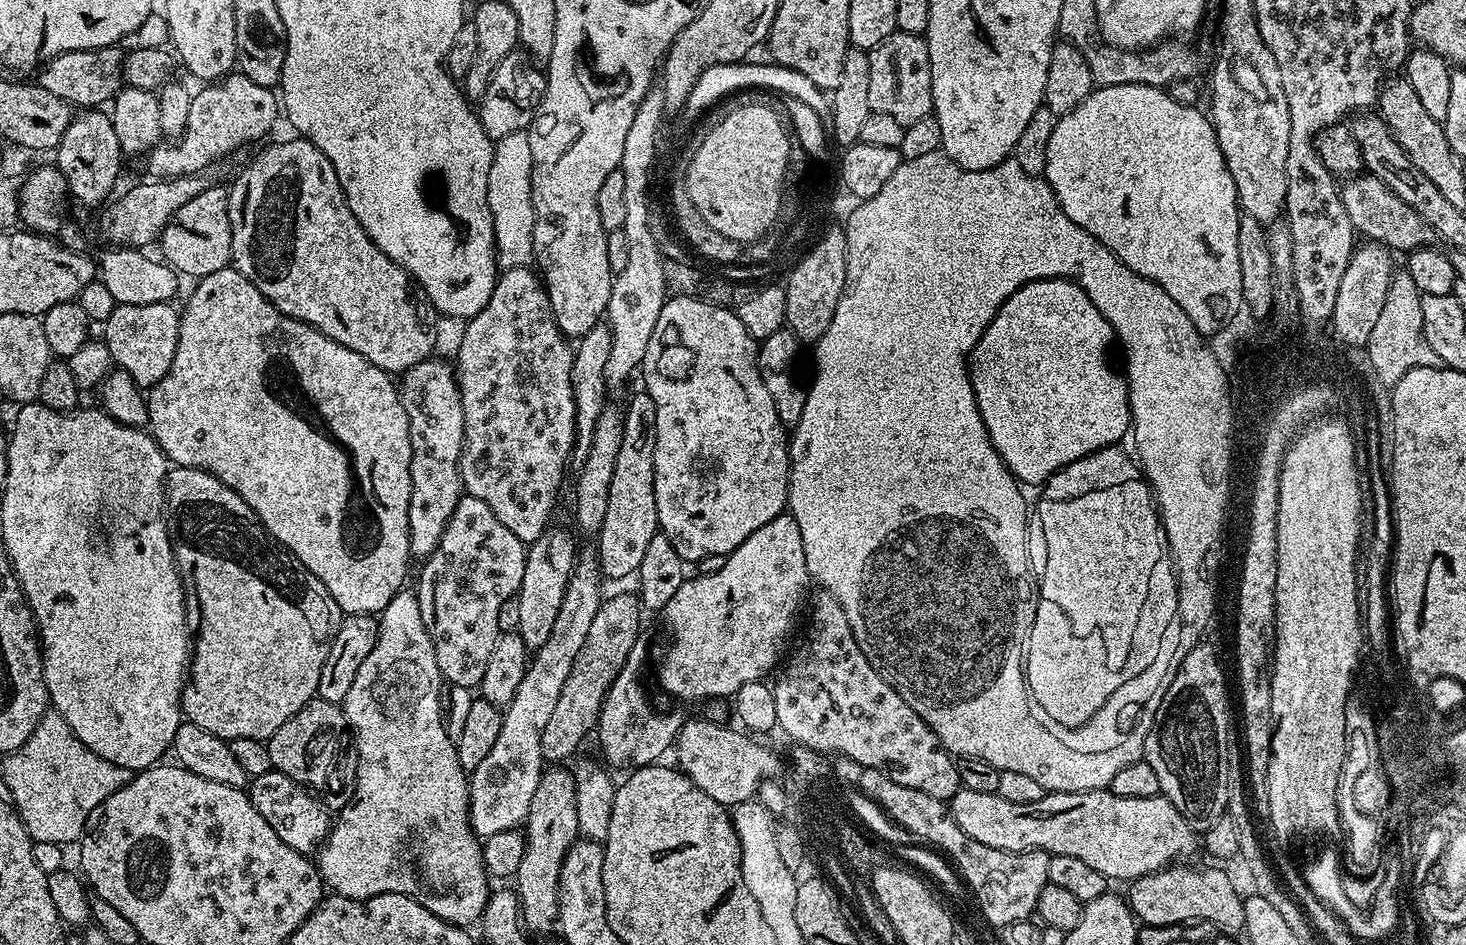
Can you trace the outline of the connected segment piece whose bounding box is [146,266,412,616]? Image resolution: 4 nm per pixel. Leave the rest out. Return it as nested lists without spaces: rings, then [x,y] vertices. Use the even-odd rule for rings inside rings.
[[[235,266],[218,270],[209,276],[199,277],[192,297],[185,302],[180,312],[180,334],[178,350],[174,352],[174,362],[170,362],[170,370],[147,393],[148,422],[153,438],[163,450],[165,456],[177,468],[203,468],[205,472],[214,474],[221,480],[250,510],[254,510],[257,520],[264,525],[287,552],[293,552],[330,590],[330,598],[338,602],[341,613],[354,616],[379,614],[385,606],[405,587],[404,579],[408,576],[408,511],[410,510],[410,458],[412,443],[410,442],[410,422],[406,418],[406,410],[400,401],[400,389],[397,381],[389,373],[383,372],[374,362],[362,358],[362,354],[354,354],[346,346],[326,338],[316,328],[303,324],[300,320],[282,314],[260,293],[258,286],[250,282]]]

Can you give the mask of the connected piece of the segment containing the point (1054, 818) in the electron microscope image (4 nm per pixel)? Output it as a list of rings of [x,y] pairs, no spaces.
[[[961,787],[950,801],[950,811],[952,817],[958,822],[958,826],[962,826],[962,830],[966,834],[970,834],[970,838],[974,838],[974,842],[982,842],[982,846],[994,846],[998,850],[1006,850],[1007,852],[1047,852],[1049,856],[1070,854],[1070,858],[1082,858],[1082,862],[1089,864],[1093,870],[1098,870],[1098,874],[1102,874],[1110,882],[1116,882],[1116,880],[1131,882],[1140,876],[1145,876],[1147,872],[1157,872],[1169,867],[1173,862],[1179,861],[1176,860],[1179,856],[1190,855],[1195,850],[1196,844],[1198,848],[1198,836],[1196,838],[1195,834],[1192,833],[1193,825],[1162,795],[1151,796],[1150,798],[1122,798],[1107,790],[1101,790],[1099,792],[1050,792],[1041,795],[1041,797],[1041,800],[1032,800],[1029,804],[1019,804],[1016,800],[1007,800],[1004,794],[994,792],[978,794],[978,790]]]

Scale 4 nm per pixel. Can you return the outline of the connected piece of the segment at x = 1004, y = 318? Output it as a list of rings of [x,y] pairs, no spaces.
[[[1035,280],[1022,286],[1017,292],[1010,294],[1006,302],[1002,302],[1002,306],[986,326],[982,338],[978,338],[967,363],[974,398],[978,402],[978,410],[982,414],[982,422],[986,426],[994,450],[998,452],[1012,477],[1021,485],[1025,485],[1030,480],[1044,479],[1048,472],[1054,474],[1054,470],[1058,470],[1059,467],[1066,467],[1092,452],[1106,449],[1107,442],[1115,440],[1116,436],[1120,436],[1120,432],[1124,430],[1124,425],[1132,423],[1132,411],[1128,401],[1128,382],[1123,371],[1117,365],[1116,368],[1112,365],[1112,344],[1114,348],[1114,333],[1110,322],[1102,318],[1102,310],[1098,310],[1098,306],[1090,302],[1086,290],[1082,290],[1070,280]]]

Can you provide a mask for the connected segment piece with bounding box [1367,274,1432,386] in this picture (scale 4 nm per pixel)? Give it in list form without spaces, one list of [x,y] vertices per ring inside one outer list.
[[[1407,274],[1393,275],[1392,283],[1388,285],[1386,302],[1380,306],[1380,317],[1367,345],[1372,369],[1385,386],[1395,386],[1408,373],[1408,364],[1416,368],[1432,368],[1432,356],[1424,356],[1426,334],[1422,333],[1422,340],[1416,340],[1416,310],[1422,310],[1422,306],[1416,306],[1416,303],[1420,298],[1414,278]]]

